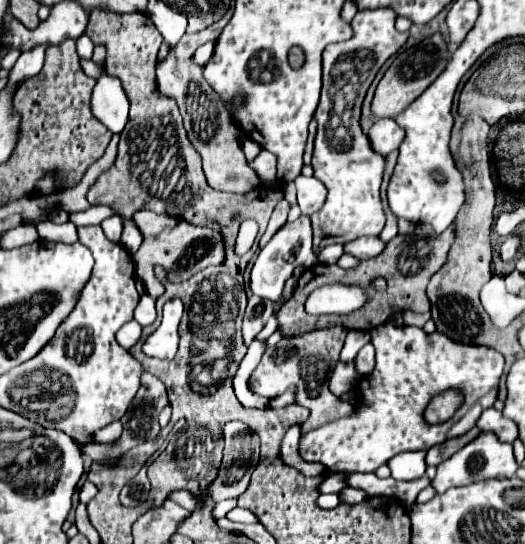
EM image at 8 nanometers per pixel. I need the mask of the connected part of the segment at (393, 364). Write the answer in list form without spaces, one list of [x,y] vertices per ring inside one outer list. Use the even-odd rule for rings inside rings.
[[[381,325],[371,331],[371,343],[375,345],[375,351],[377,351],[377,365],[371,375],[363,377],[357,383],[359,403],[355,405],[353,415],[339,419],[335,423],[327,423],[327,425],[319,427],[317,431],[307,433],[301,439],[301,457],[305,461],[321,461],[331,471],[349,471],[349,473],[375,471],[379,465],[387,463],[393,455],[397,455],[401,451],[419,451],[419,449],[427,451],[433,445],[439,445],[471,431],[475,427],[479,415],[487,407],[493,407],[493,403],[497,399],[497,385],[499,385],[499,377],[503,373],[503,355],[499,351],[495,351],[493,347],[455,343],[449,337],[445,337],[443,333],[427,335],[423,329],[409,327],[409,325],[403,325],[403,327]],[[449,389],[455,389],[463,395],[461,407],[455,411],[455,417],[447,419],[447,423],[429,425],[423,419],[425,407],[429,405],[429,401],[435,395],[439,395],[441,391],[449,391]]]

